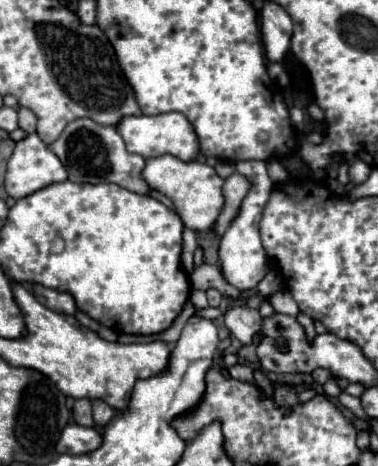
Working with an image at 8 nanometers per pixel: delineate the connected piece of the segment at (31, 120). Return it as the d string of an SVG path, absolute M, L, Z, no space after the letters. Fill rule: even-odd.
M19 107L17 113L19 113L19 127L25 129L27 133L33 133L37 129L37 117L27 107Z

